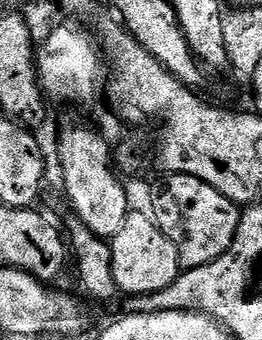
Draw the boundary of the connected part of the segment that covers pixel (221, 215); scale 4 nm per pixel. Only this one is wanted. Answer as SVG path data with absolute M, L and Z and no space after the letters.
M168 174L152 188L152 209L150 215L156 225L174 242L178 250L181 269L187 270L206 266L226 250L236 237L240 221L241 205L230 202L226 194L218 194L214 186L186 174Z

